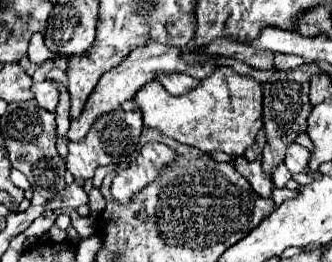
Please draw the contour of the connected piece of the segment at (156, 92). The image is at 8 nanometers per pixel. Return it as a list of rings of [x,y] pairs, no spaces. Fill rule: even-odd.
[[[217,68],[215,74],[203,78],[199,88],[183,96],[171,96],[159,82],[147,82],[137,94],[135,102],[143,114],[147,128],[157,128],[165,136],[175,138],[187,146],[203,152],[223,150],[231,156],[243,156],[255,144],[255,136],[263,126],[263,90],[261,82],[251,76],[241,76],[233,68]]]

